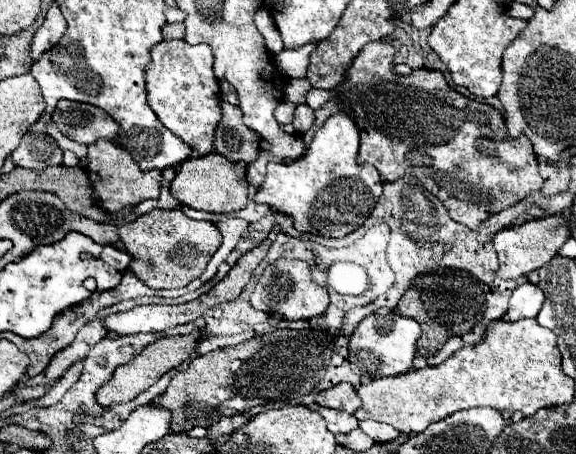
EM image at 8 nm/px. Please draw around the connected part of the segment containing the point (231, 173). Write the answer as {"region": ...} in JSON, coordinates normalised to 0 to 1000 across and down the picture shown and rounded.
{"region":[[[363,337],[356,346],[325,350],[311,363],[307,385],[297,403],[297,430],[335,460],[387,469],[387,465],[415,465],[429,452],[429,394],[425,394],[425,359],[401,359],[380,337]]]}

